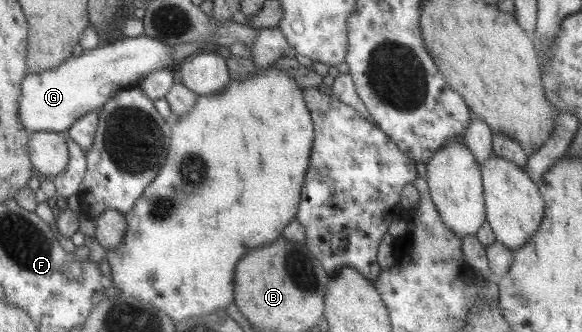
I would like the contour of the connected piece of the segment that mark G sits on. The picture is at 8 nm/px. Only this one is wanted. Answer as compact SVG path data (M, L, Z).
M147 35L127 37L113 41L113 43L101 43L91 50L82 50L81 54L76 57L71 54L54 68L25 74L25 79L21 80L21 94L19 94L19 108L17 108L19 125L29 132L67 132L71 124L79 117L93 110L100 110L101 106L117 93L117 90L140 85L141 80L147 74L157 69L177 67L178 64L171 59L171 54L173 54L171 50L173 46L157 41L157 39L151 39Z

